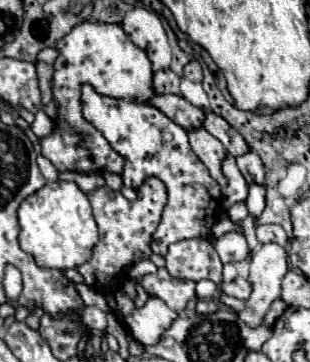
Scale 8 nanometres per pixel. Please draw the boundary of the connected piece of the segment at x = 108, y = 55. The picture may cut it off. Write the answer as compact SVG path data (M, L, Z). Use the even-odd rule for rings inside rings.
M83 21L57 41L57 59L53 63L53 99L57 103L57 119L51 135L39 139L41 155L49 159L57 171L77 173L121 173L123 157L111 149L107 139L81 115L81 87L91 85L99 95L113 99L133 99L147 103L153 91L151 61L145 51L137 49L121 25Z

